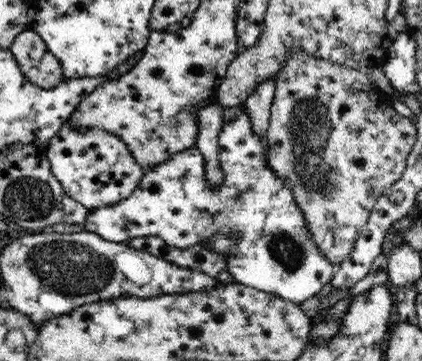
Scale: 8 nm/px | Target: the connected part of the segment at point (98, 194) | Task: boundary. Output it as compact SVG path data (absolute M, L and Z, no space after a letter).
M66 121L45 146L53 175L68 196L89 210L114 205L134 192L144 169L120 137L102 128L70 127Z

